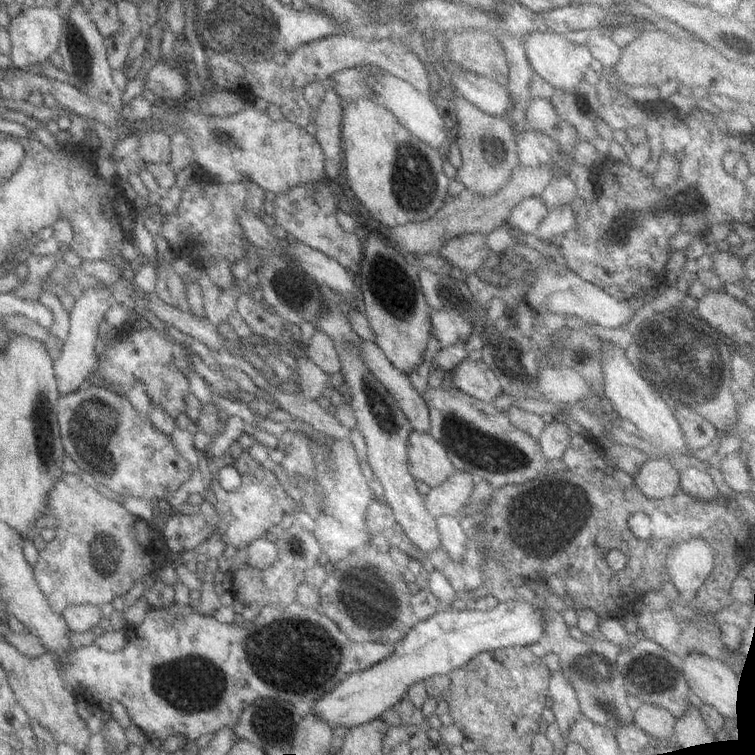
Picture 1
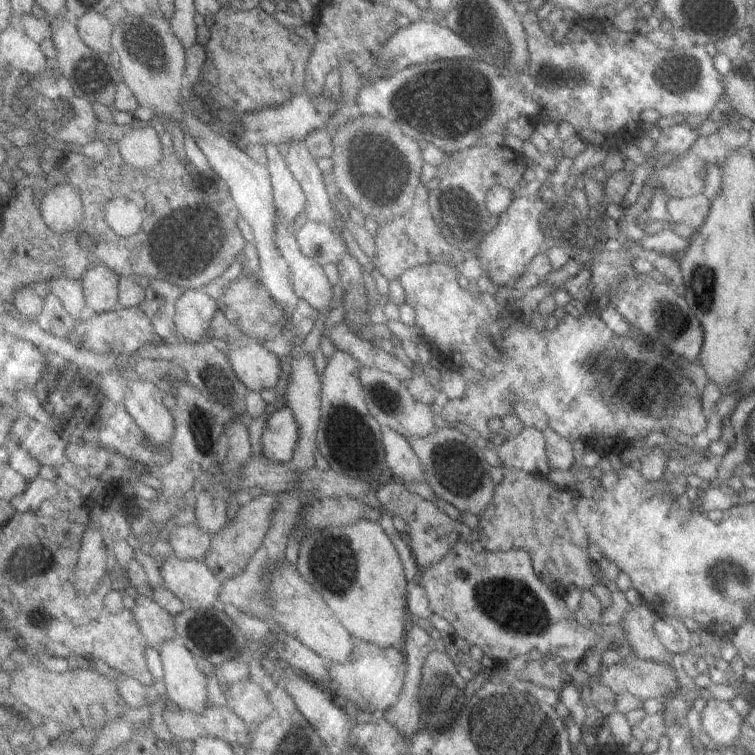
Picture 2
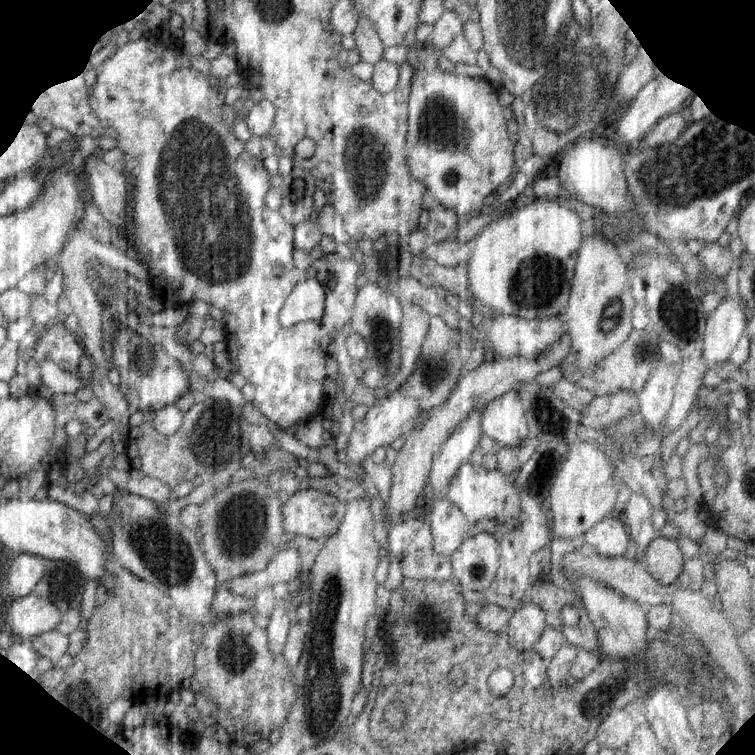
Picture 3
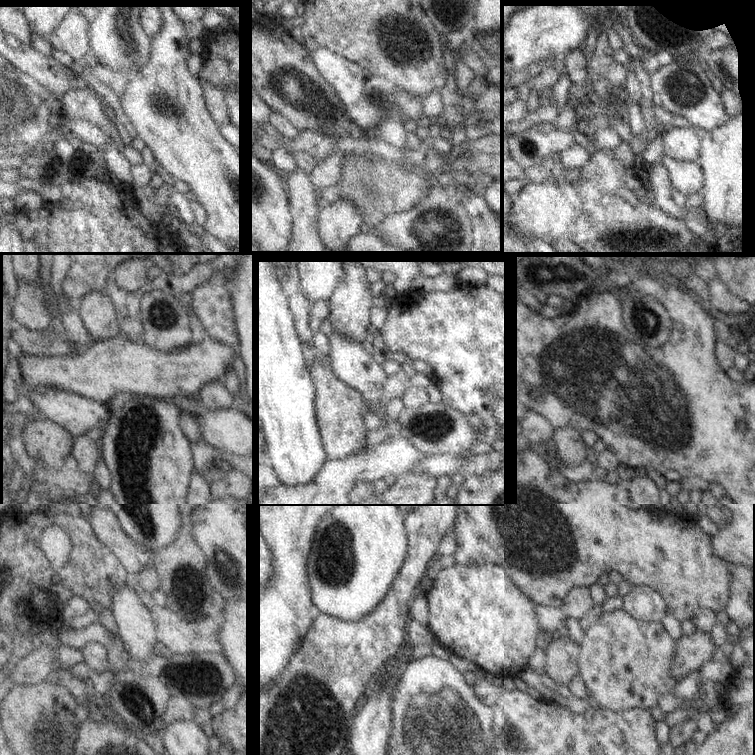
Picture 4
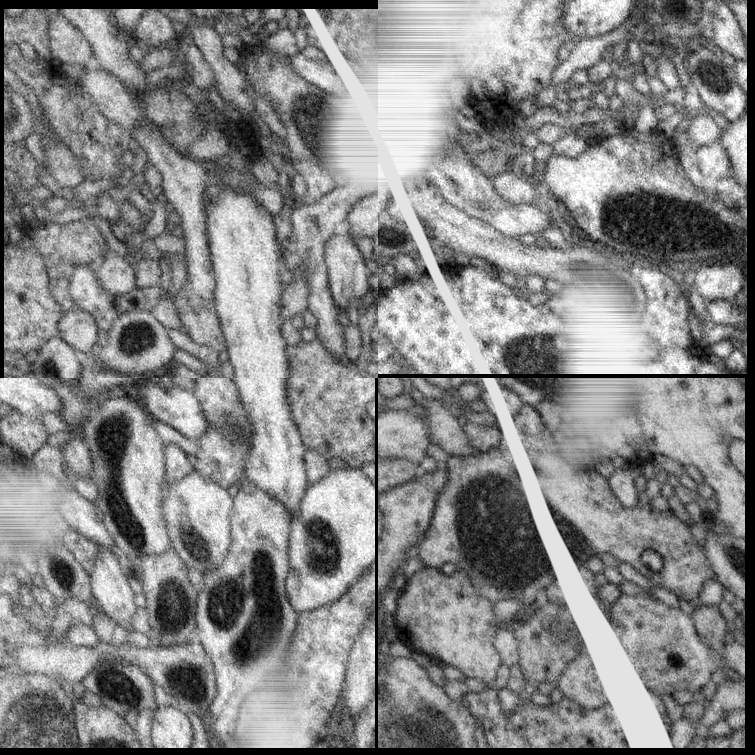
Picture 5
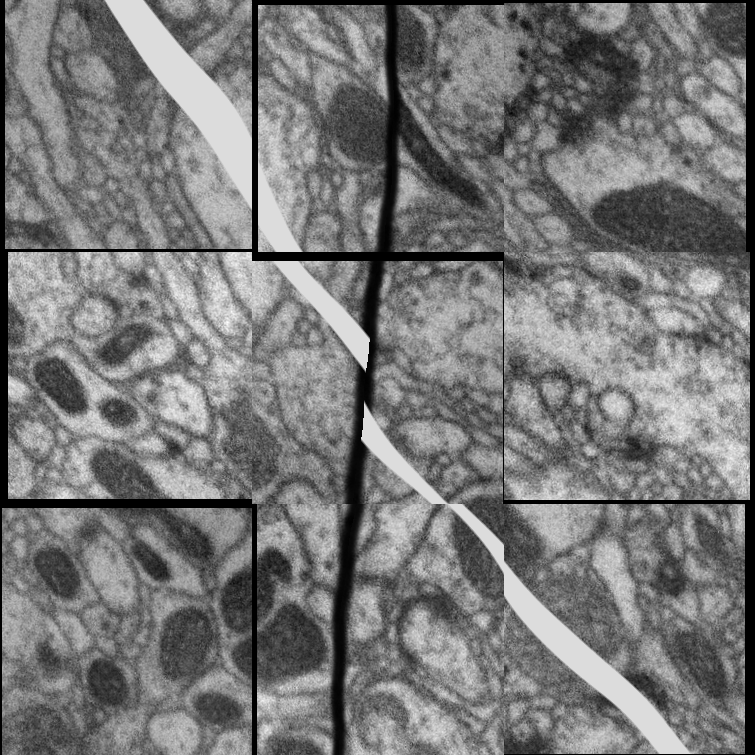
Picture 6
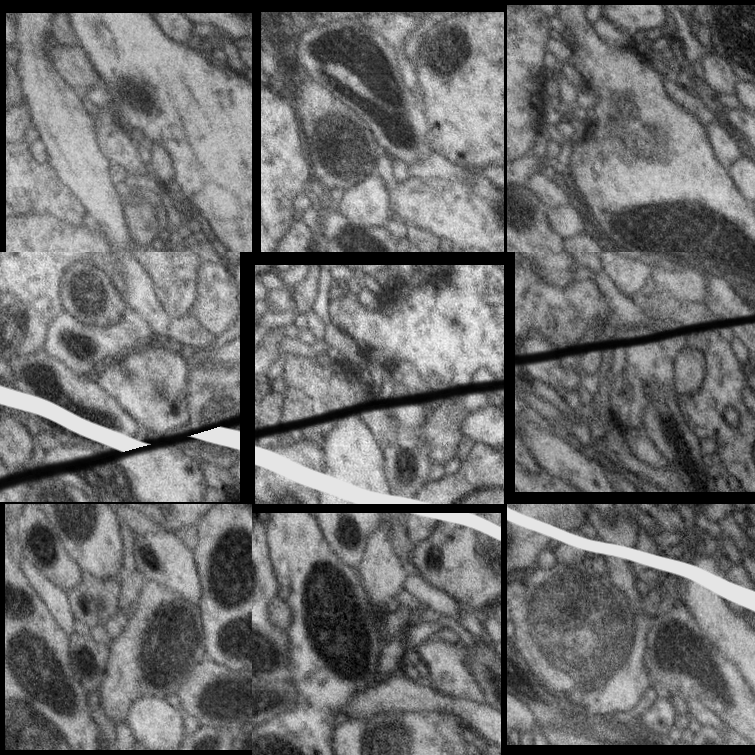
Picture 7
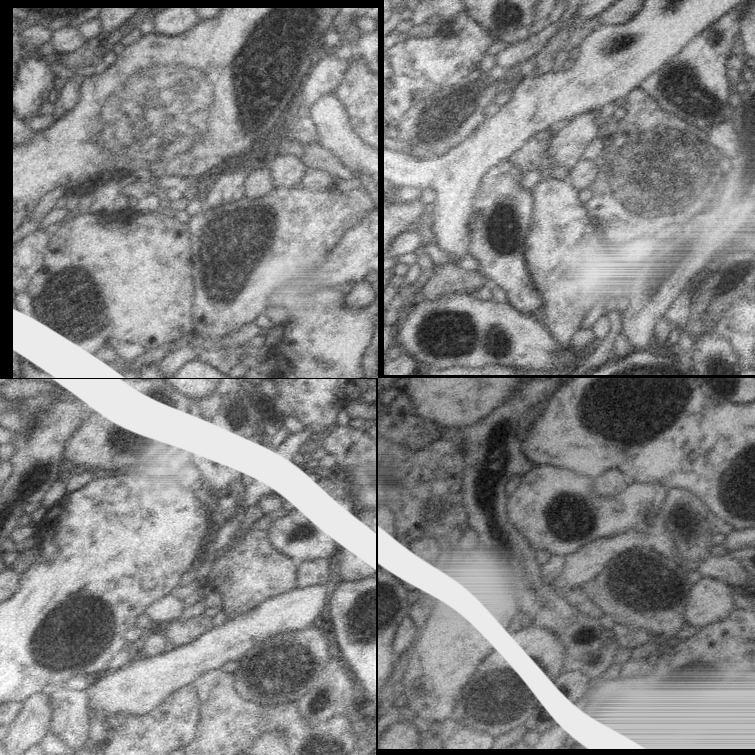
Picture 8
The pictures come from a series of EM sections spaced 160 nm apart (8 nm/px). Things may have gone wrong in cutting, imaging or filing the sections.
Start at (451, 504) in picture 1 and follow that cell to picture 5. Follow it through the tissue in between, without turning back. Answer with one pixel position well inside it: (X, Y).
(375, 213)

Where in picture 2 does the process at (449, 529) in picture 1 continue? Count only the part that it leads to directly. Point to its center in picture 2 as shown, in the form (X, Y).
(290, 197)

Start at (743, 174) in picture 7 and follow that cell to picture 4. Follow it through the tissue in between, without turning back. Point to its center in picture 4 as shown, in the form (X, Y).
(687, 177)

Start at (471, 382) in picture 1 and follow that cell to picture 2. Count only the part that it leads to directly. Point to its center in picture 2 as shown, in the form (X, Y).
(258, 368)

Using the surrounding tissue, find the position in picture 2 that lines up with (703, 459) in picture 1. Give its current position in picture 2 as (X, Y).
(52, 297)

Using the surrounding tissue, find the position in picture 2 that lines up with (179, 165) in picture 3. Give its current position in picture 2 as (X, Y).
(668, 394)

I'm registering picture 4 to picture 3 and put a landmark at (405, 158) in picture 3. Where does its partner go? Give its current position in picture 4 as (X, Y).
(507, 555)

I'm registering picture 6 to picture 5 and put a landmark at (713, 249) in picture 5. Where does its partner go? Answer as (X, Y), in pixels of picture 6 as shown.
(716, 245)

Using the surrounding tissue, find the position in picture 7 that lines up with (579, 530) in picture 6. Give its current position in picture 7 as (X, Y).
(595, 518)

